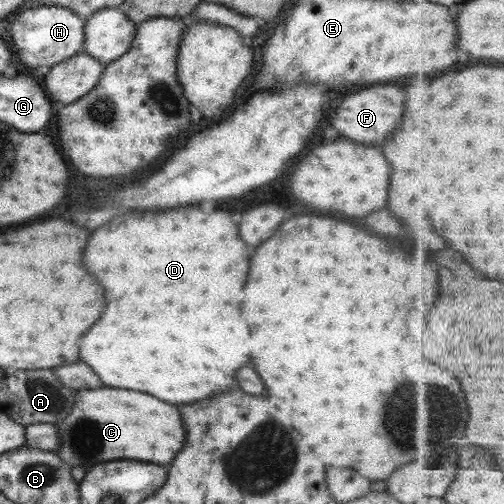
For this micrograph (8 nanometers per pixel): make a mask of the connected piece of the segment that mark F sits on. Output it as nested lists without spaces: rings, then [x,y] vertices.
[[[371,86],[367,90],[361,90],[357,94],[345,96],[337,110],[329,118],[329,126],[335,128],[335,132],[341,138],[359,142],[359,144],[375,144],[383,142],[383,136],[391,134],[391,128],[395,128],[401,122],[403,114],[403,92],[395,86]]]

